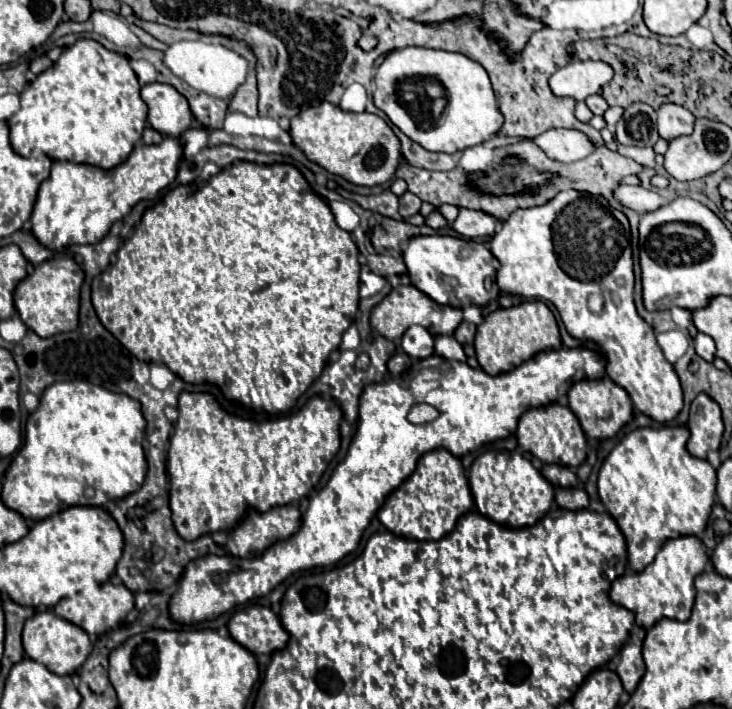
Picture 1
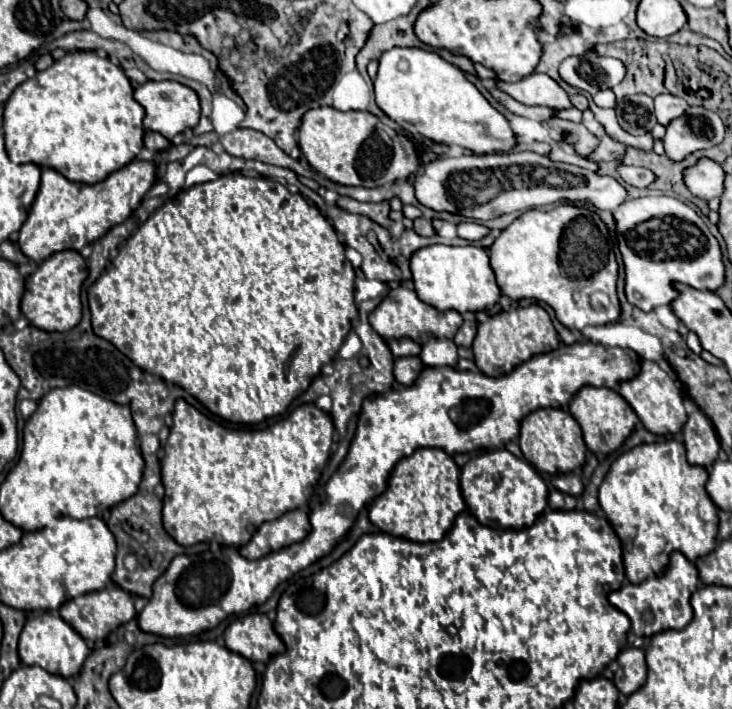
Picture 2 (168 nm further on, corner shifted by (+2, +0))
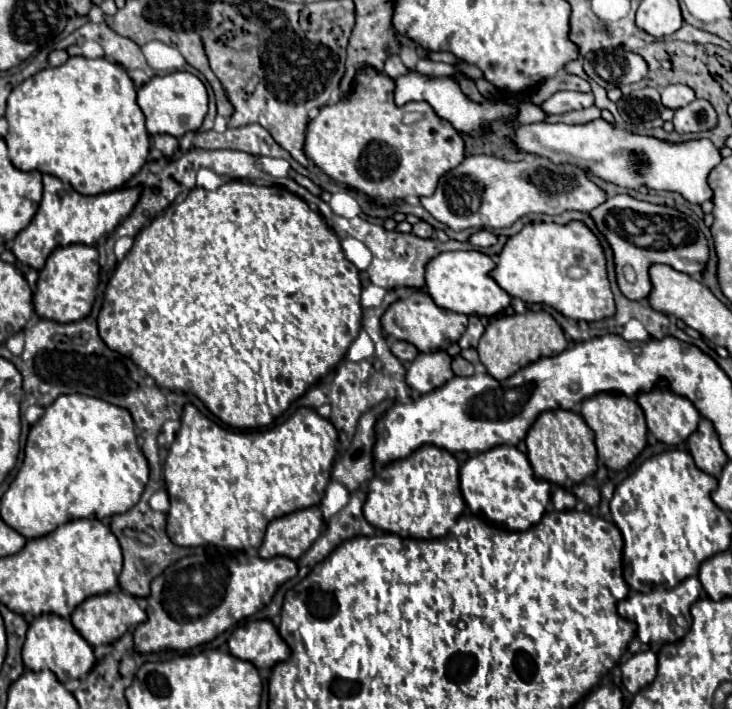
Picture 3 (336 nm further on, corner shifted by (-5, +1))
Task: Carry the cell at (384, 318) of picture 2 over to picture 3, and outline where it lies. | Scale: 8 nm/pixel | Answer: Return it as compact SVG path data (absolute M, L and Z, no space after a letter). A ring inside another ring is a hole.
M414 289L408 297L394 301L388 311L382 315L382 327L384 331L400 341L408 341L414 347L418 347L418 351L436 351L436 349L446 349L450 343L456 343L460 339L460 335L464 333L468 325L468 317L462 313L452 313L446 311L442 307L438 307L432 297L422 291L422 289Z

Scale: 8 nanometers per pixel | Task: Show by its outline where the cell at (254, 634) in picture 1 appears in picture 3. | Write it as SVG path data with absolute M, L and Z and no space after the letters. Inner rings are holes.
M254 619L238 625L228 641L230 653L254 663L258 669L274 667L290 657L290 647L268 619Z

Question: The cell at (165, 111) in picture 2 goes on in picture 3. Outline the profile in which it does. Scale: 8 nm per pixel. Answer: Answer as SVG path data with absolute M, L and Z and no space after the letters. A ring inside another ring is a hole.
M192 73L156 75L138 89L138 105L146 115L146 129L150 135L168 133L174 137L182 137L188 131L200 129L208 113L208 93L204 83Z

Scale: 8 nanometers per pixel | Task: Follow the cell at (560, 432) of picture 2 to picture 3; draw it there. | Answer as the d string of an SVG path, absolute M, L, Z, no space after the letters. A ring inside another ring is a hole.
M544 411L530 427L526 435L526 447L534 475L548 483L556 483L564 489L572 489L576 483L582 483L596 471L596 447L592 429L574 411Z

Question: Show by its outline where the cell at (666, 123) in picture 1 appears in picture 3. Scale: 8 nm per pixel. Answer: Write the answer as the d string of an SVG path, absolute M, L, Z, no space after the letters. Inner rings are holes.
M668 85L668 87L662 87L660 89L660 95L662 95L662 105L676 111L680 107L686 107L688 103L692 103L696 97L694 97L694 91L686 85Z

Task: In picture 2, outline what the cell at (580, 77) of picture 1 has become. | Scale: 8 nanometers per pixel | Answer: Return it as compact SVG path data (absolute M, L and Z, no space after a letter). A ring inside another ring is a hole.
M595 54L579 58L573 56L561 64L559 74L567 84L595 94L603 88L617 86L625 78L625 64L617 58L605 58Z

